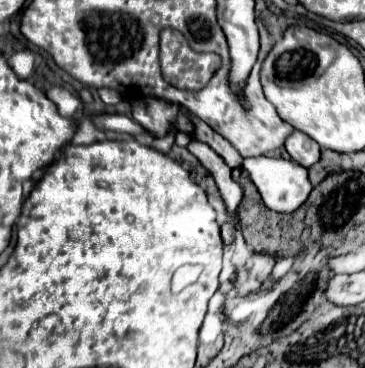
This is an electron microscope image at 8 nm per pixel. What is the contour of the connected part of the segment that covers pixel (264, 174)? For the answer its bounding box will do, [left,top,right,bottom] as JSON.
[242,157,312,213]

